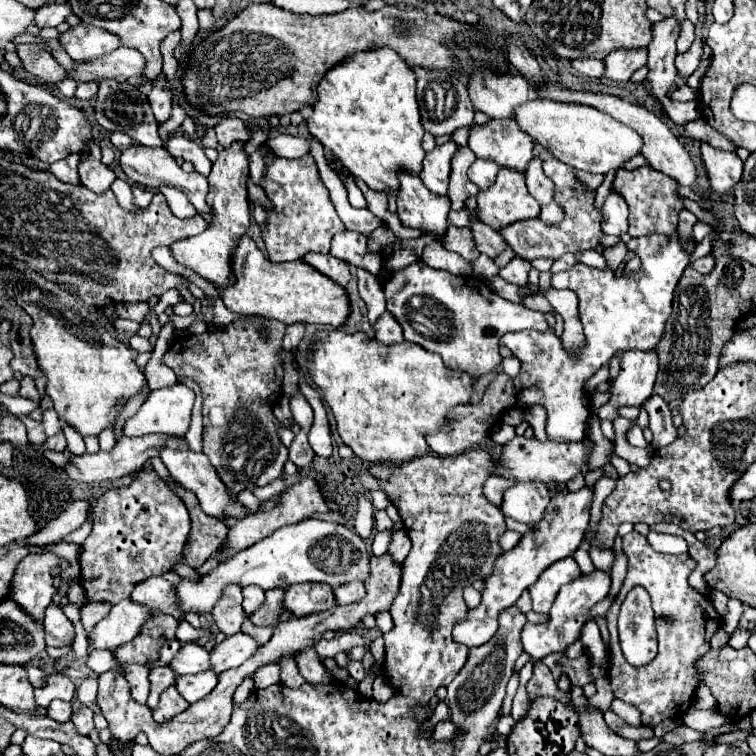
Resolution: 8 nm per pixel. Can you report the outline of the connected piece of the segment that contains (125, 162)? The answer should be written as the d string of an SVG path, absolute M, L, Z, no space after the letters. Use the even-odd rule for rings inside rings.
M134 142L134 146L122 150L122 154L120 154L120 168L124 170L124 174L132 182L142 184L146 188L154 190L154 188L158 188L162 184L174 186L174 188L178 188L178 190L182 190L186 194L186 198L194 204L194 208L198 210L198 214L208 214L210 212L210 208L206 204L206 192L208 192L208 180L206 180L206 176L202 176L198 172L190 172L190 174L184 172L176 164L176 160L170 154L166 154L164 148L146 148L146 146L140 146L140 144Z

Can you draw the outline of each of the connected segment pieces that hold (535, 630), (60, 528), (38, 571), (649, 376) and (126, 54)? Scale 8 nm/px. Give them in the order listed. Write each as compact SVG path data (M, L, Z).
M594 568L592 574L584 574L578 580L562 586L558 592L558 598L550 610L550 622L548 624L530 624L530 622L524 624L524 628L522 628L524 652L528 652L534 660L540 660L554 652L564 652L568 644L572 644L574 640L580 638L582 626L590 618L590 608L596 602L604 600L608 590L610 590L610 572L604 572L598 568Z
M76 500L76 502L72 502L58 518L54 518L44 530L32 534L26 542L30 546L46 546L46 544L60 542L64 536L78 530L86 522L90 508L92 508L92 500Z
M52 552L40 556L30 554L18 564L14 580L10 582L8 598L16 600L16 604L38 622L44 620L44 610L52 602L54 578L50 576L50 570L58 562L58 556L54 556Z
M624 352L620 362L620 374L612 386L612 398L596 414L600 420L614 420L618 406L640 406L650 398L658 374L656 352Z
M120 46L110 56L102 56L102 60L90 60L90 62L74 62L74 68L70 70L68 78L74 82L100 82L110 80L116 76L142 76L144 74L144 60L134 48Z

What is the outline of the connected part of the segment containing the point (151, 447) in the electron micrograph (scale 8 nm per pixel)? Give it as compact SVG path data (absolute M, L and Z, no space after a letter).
M146 434L146 436L138 436L138 438L122 438L116 442L116 446L108 452L98 450L96 454L82 454L82 456L74 456L64 464L66 474L78 482L78 484L96 484L96 482L106 482L106 480L114 480L114 478L122 478L122 476L130 476L134 472L138 472L144 466L150 466L150 458L160 454L160 448L164 446L168 436L164 434Z

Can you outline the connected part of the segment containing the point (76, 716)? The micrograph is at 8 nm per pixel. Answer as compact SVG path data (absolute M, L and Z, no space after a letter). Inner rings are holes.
M88 706L78 708L78 710L72 714L72 718L70 718L70 720L74 722L76 730L78 730L80 734L84 734L84 736L94 728L94 722L92 722L92 710L90 710Z

